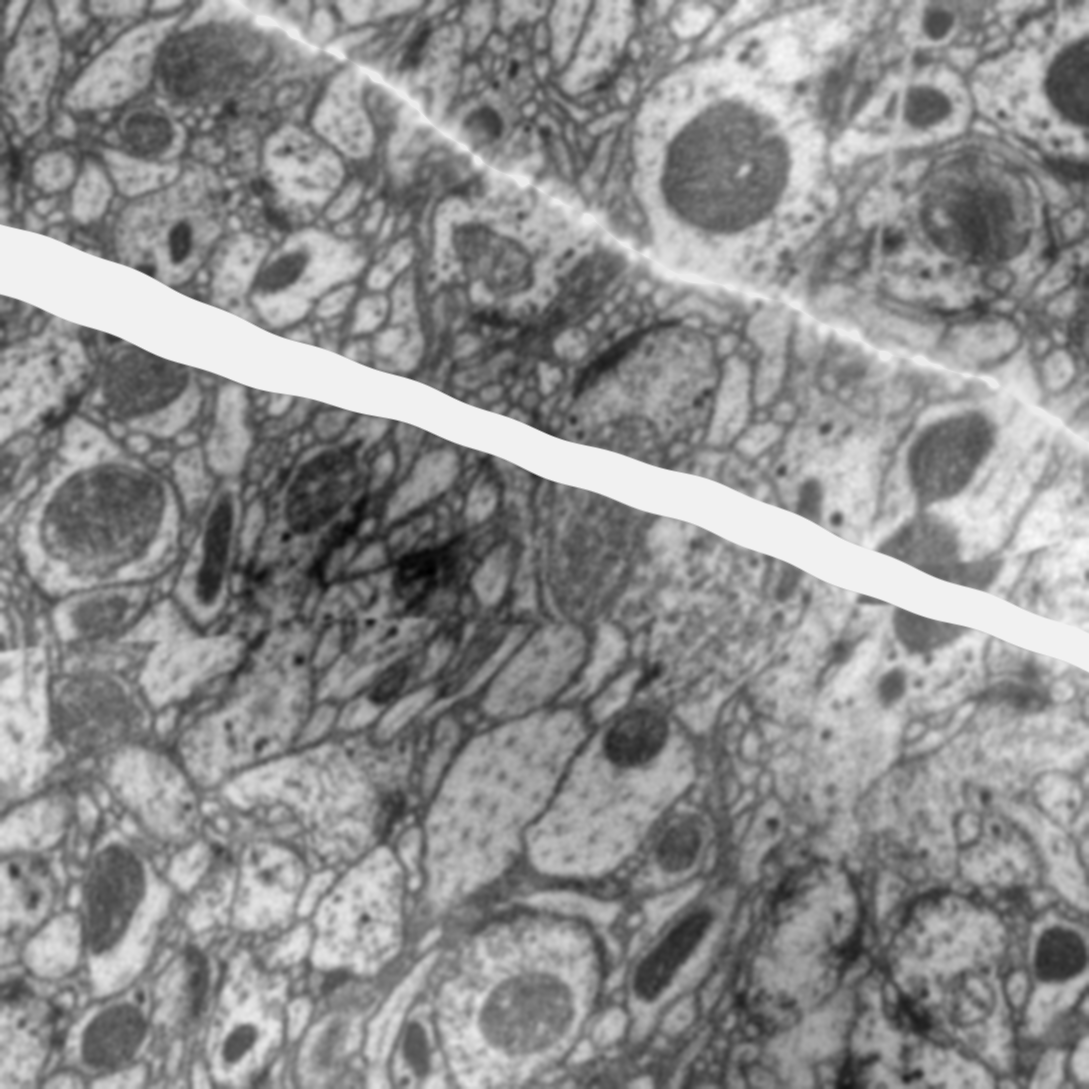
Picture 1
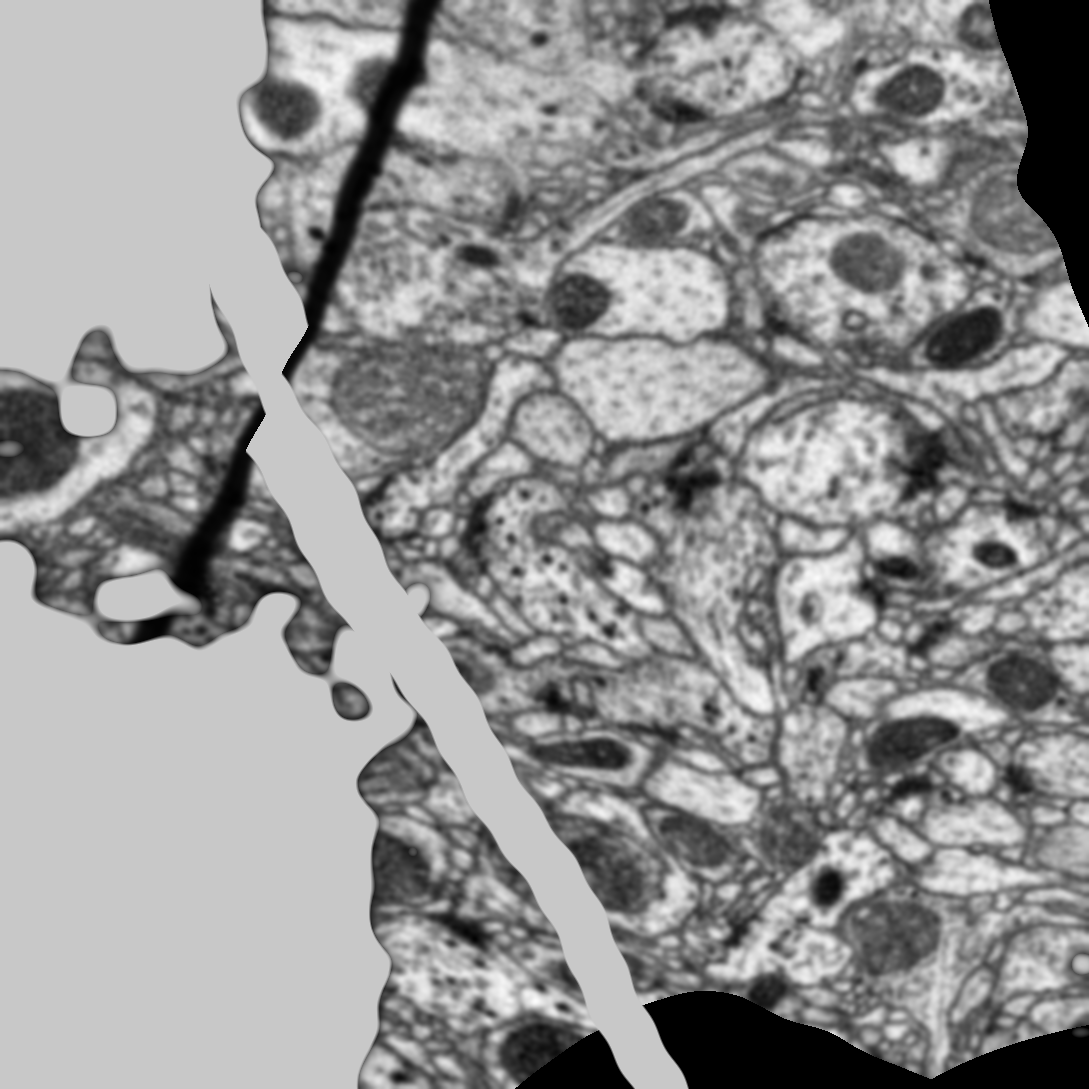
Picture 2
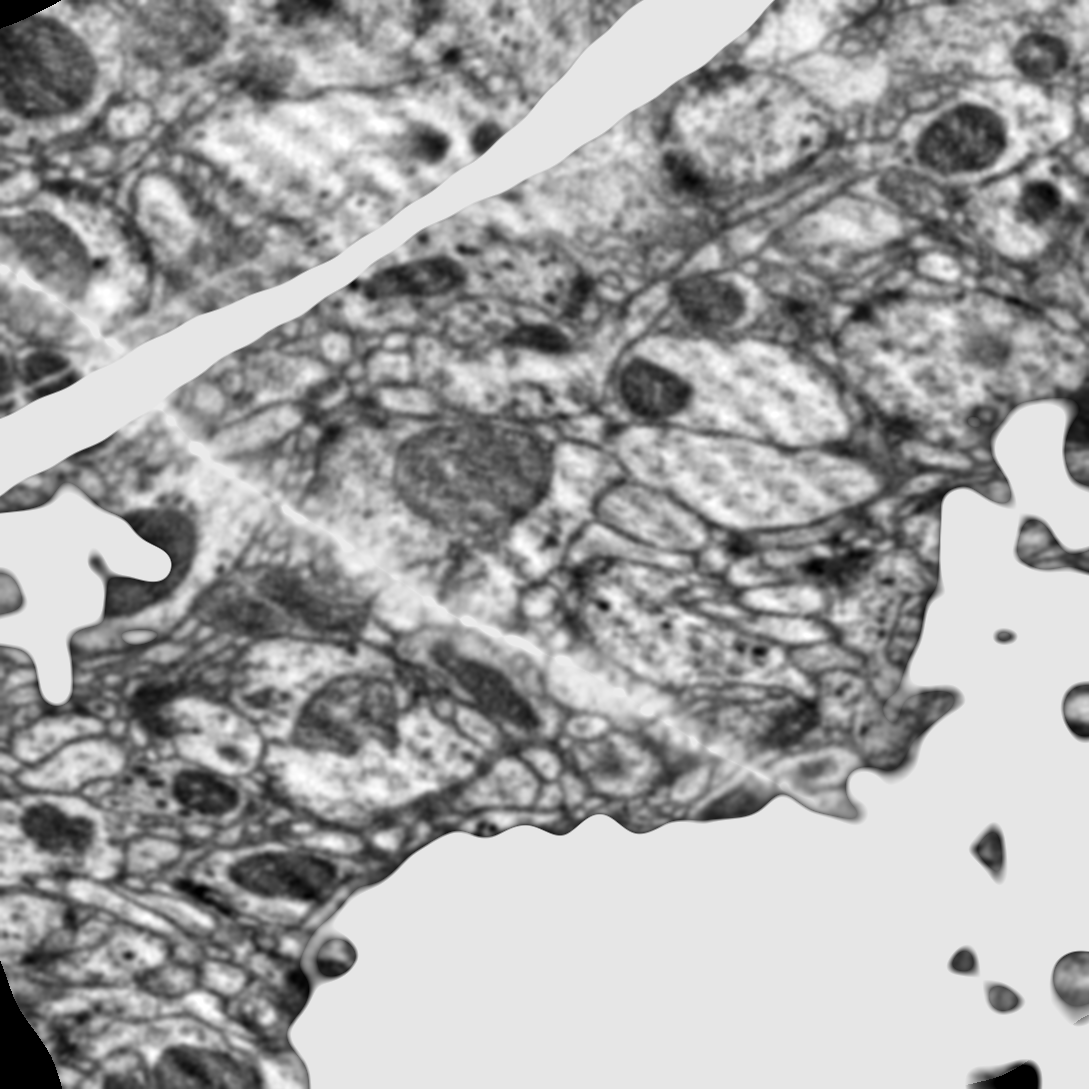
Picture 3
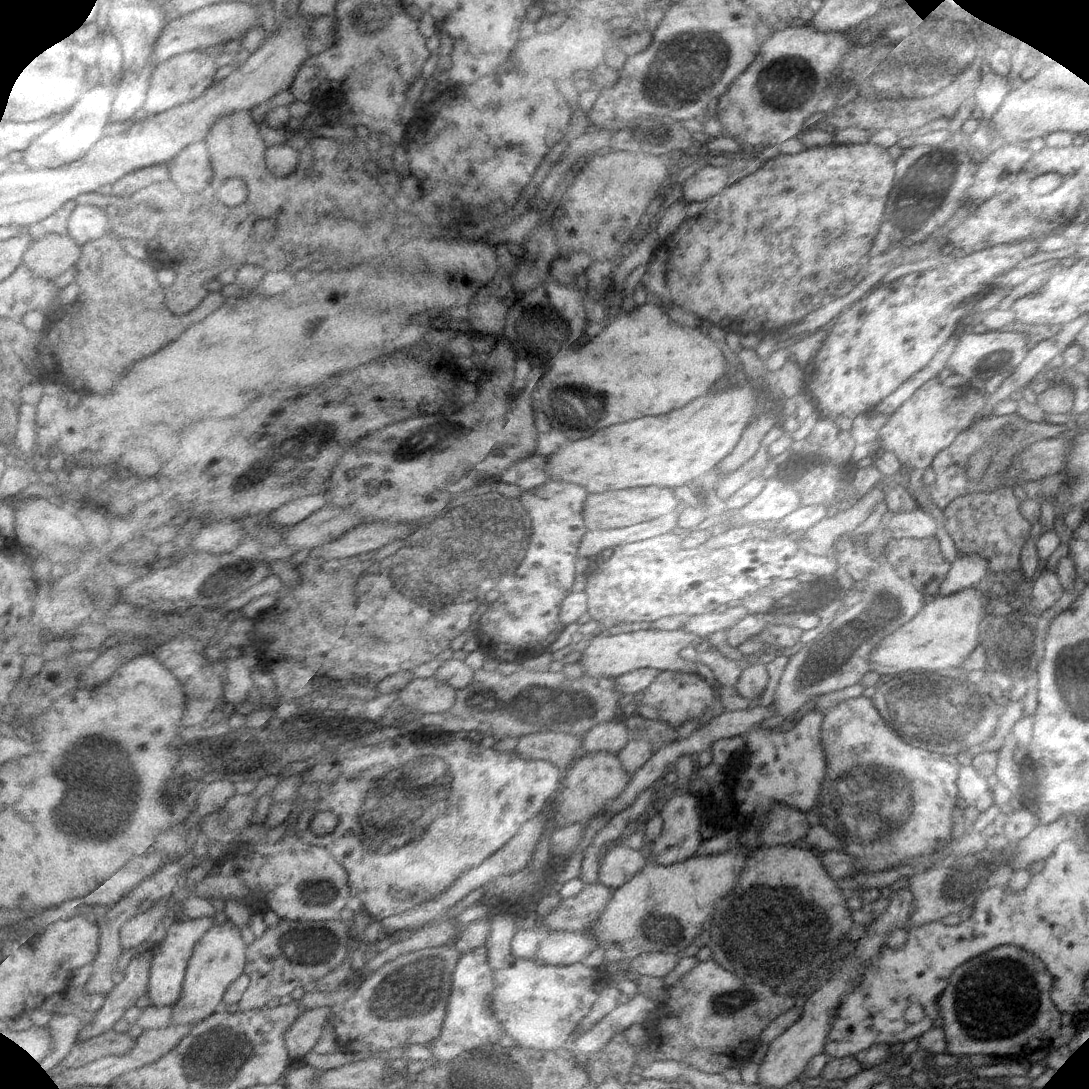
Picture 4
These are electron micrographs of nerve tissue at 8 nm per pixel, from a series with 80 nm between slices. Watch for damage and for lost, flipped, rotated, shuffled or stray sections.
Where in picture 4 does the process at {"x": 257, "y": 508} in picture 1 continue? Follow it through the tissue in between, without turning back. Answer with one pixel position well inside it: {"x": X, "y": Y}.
{"x": 754, "y": 677}

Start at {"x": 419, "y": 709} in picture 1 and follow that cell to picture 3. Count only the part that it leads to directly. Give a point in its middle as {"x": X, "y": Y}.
{"x": 805, "y": 598}

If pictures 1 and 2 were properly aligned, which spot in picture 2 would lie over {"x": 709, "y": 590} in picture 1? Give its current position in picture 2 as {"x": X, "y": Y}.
{"x": 404, "y": 263}

